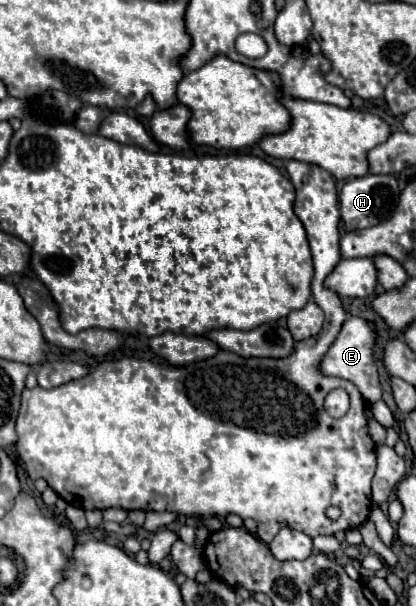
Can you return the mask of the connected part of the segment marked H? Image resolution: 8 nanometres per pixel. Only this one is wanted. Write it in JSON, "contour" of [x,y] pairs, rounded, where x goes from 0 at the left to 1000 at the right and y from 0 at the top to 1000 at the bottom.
{"contour":[[[870,290],[832,300],[817,317],[817,353],[832,380],[870,380],[942,360],[962,330],[962,310],[947,290]]]}

